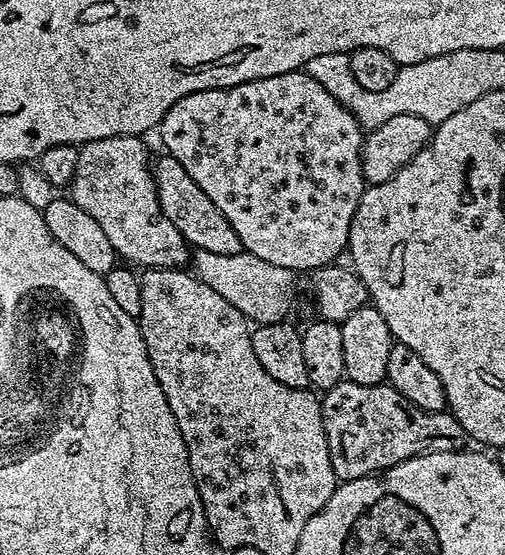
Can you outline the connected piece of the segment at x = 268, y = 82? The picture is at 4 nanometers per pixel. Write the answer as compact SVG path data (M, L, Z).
M304 70L292 71L279 73L275 77L247 81L234 87L191 93L175 101L175 105L167 109L163 121L159 124L160 131L164 150L171 157L175 157L175 161L179 161L179 165L183 165L187 173L191 173L191 181L195 181L195 185L199 185L199 189L203 189L203 193L207 193L207 197L215 201L215 209L219 209L219 213L223 213L223 217L231 221L231 229L239 233L239 241L244 250L250 251L255 257L263 257L263 261L271 261L271 265L283 265L283 269L291 269L298 273L312 273L318 267L328 267L334 261L340 260L337 259L340 255L342 258L346 254L351 221L355 217L355 209L359 209L359 201L367 186L361 164L363 128L351 112L343 109L343 105L339 105L339 101L335 101L335 97L331 97L331 93L327 93L327 89L319 85L319 81L315 81L315 77L305 74Z

